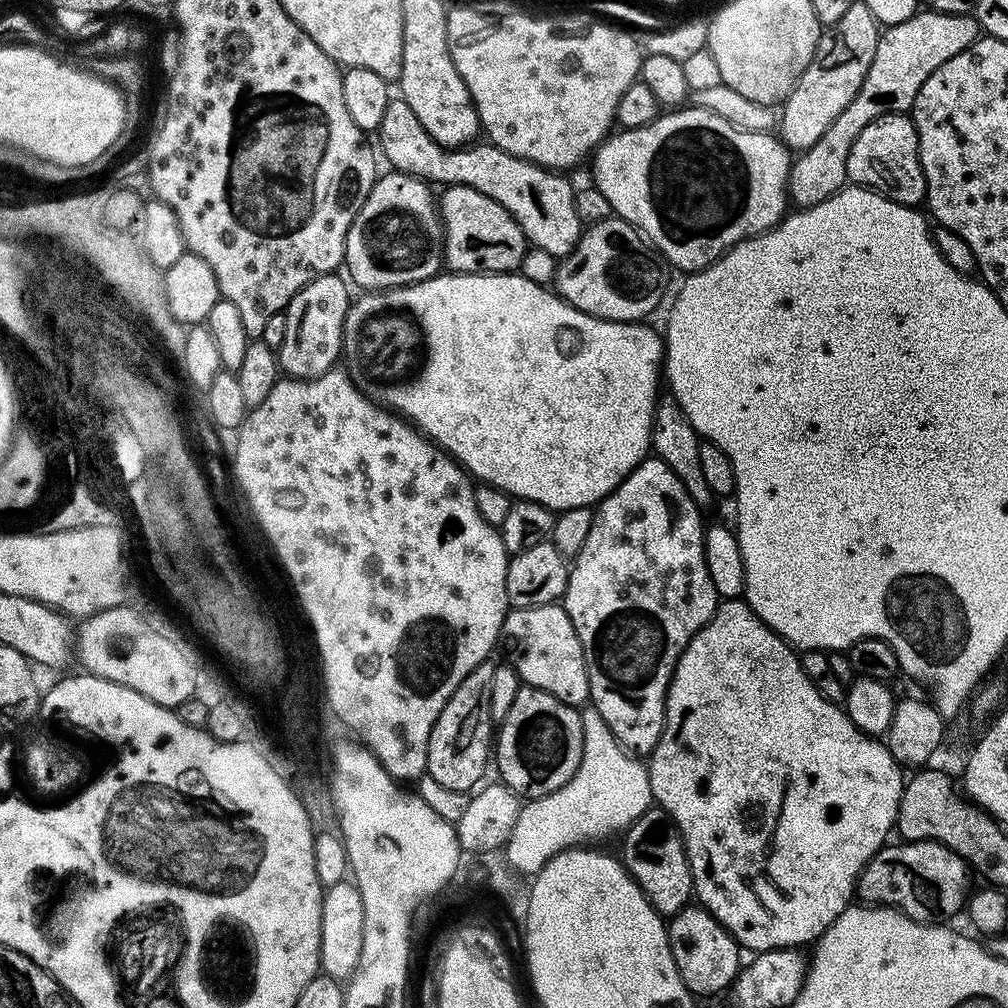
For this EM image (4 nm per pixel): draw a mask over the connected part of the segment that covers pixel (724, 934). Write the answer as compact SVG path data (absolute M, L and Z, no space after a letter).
M689 906L667 921L668 941L674 954L674 966L693 997L727 993L742 967L742 949L717 920L699 906Z

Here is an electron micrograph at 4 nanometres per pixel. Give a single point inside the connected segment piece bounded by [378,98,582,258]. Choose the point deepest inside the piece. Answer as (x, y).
(541, 200)

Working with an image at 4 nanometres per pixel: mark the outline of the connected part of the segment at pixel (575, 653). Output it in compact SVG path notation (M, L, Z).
M559 604L530 606L529 608L512 608L500 631L500 640L507 663L527 687L541 688L554 698L573 706L589 703L588 671L584 661L582 642L574 630L574 622Z

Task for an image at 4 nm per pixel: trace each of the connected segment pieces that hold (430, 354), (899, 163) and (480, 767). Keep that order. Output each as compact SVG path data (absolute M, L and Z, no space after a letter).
M437 274L417 284L368 290L360 294L357 300L355 297L348 305L344 323L342 364L350 379L369 400L375 400L381 408L411 421L432 443L448 453L469 477L475 478L480 484L494 486L516 500L538 502L559 514L599 504L642 461L649 459L652 419L658 399L656 387L662 384L664 340L661 333L659 336L646 325L644 322L594 318L561 300L555 291L545 285L530 282L519 274Z
M887 112L882 118L874 118L874 122L854 138L850 158L846 158L846 174L853 185L868 188L887 200L909 206L923 205L928 191L918 150L918 130L911 115Z
M487 659L474 670L470 670L470 674L466 674L454 694L450 694L446 706L442 706L442 714L438 714L434 730L430 730L427 775L432 776L438 787L445 788L448 792L471 793L485 779L484 771L490 768L490 757L494 752L490 682L494 678L495 669L496 664Z

